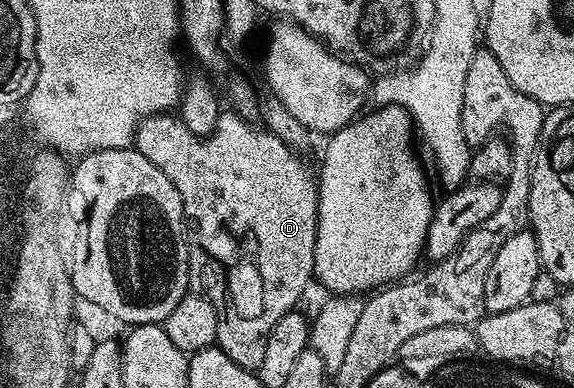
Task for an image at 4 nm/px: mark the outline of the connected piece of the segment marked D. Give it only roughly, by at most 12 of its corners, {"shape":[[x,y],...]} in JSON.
{"shape":[[171,112],[134,147],[182,199],[216,345],[258,371],[314,277],[318,181],[267,128]]}

